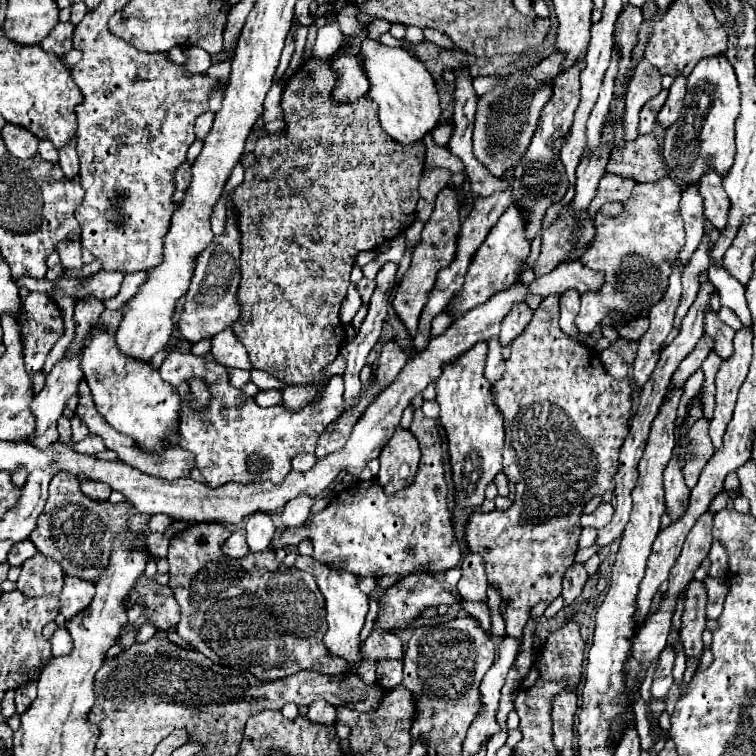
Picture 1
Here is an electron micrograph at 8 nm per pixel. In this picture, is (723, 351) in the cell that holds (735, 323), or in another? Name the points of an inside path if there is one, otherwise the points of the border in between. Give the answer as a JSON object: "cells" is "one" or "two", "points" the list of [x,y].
{"cells":"two","points":[[716,312],[719,320],[723,323],[726,323],[726,325],[728,325],[729,327],[732,327],[732,329],[735,330],[735,332]]}

